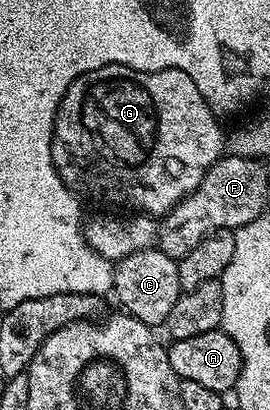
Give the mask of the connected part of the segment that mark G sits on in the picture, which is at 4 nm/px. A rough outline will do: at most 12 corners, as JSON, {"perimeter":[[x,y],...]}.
{"perimeter":[[105,66],[64,92],[75,195],[165,216],[228,146],[188,72]]}

